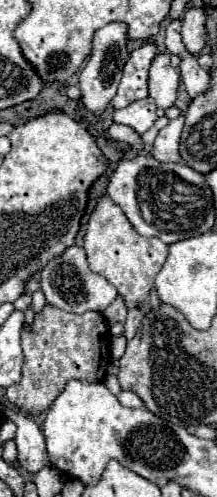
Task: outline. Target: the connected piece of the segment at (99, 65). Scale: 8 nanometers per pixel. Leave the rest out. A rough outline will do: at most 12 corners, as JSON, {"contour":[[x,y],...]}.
{"contour":[[105,25],[79,75],[81,103],[97,119],[129,57],[127,27]]}

